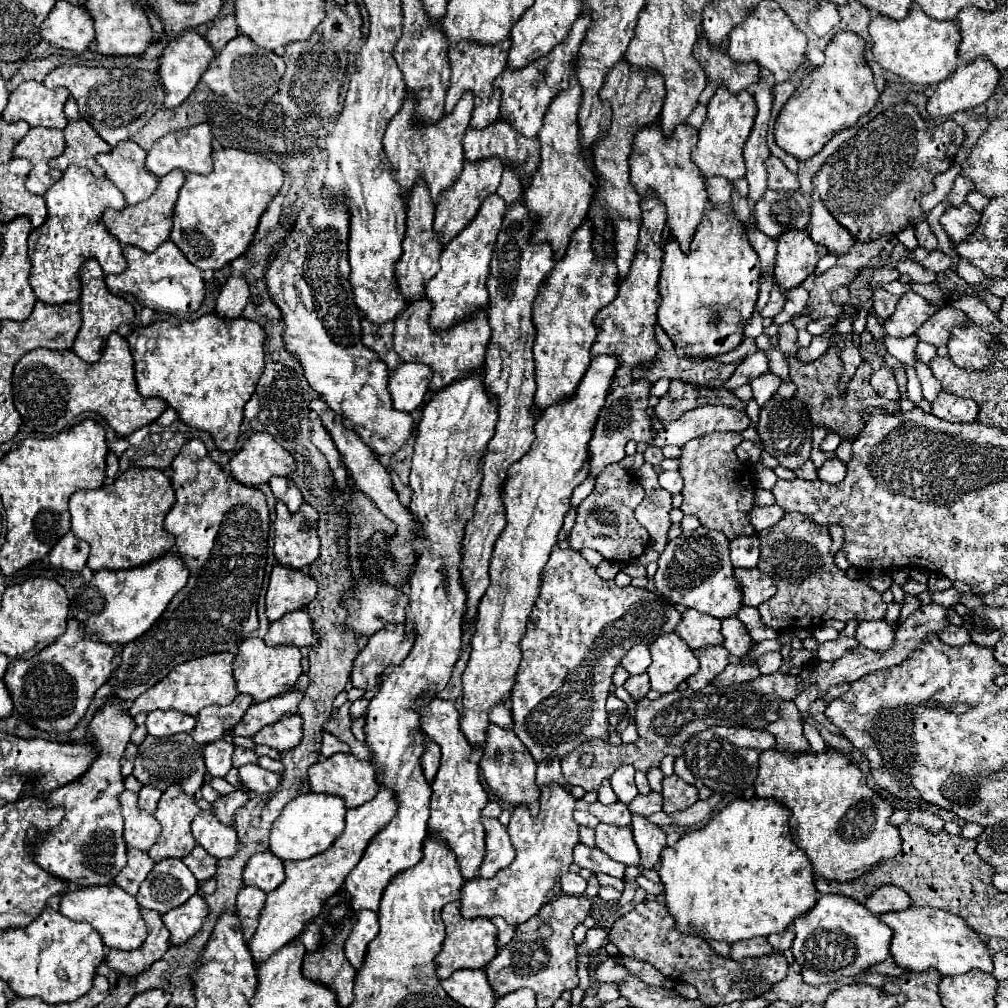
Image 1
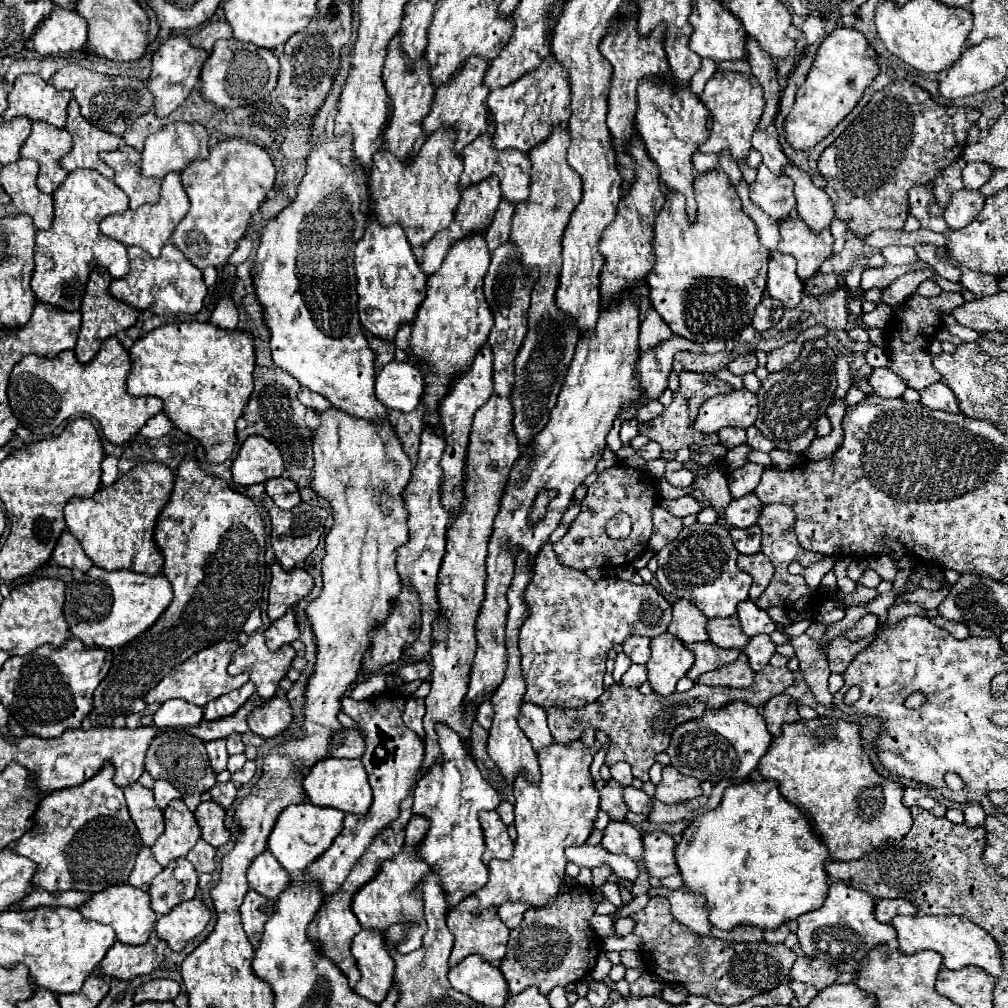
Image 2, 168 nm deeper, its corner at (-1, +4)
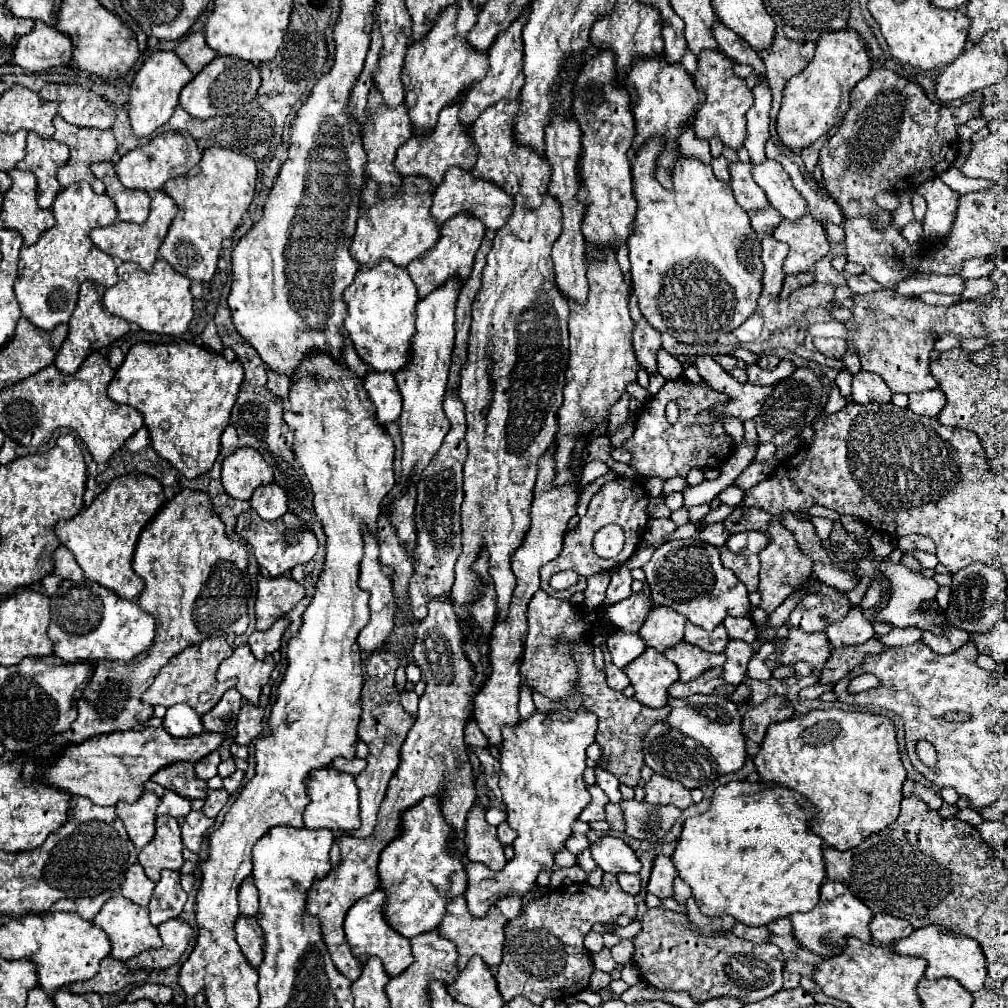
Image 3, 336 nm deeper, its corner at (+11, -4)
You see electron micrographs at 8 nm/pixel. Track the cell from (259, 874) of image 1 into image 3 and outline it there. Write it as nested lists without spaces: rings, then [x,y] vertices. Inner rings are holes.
[[[248,876],[238,892],[238,902],[240,902],[240,914],[256,918],[258,916],[258,890],[254,886],[252,876]]]

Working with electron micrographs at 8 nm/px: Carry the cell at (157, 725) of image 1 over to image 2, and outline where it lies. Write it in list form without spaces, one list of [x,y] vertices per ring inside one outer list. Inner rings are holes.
[[[168,700],[154,714],[156,728],[190,728],[198,726],[204,710],[186,700]]]

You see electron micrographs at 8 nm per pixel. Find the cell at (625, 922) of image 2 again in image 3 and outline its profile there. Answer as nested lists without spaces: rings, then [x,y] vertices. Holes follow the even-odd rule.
[[[632,920],[632,922],[630,922],[628,926],[624,926],[624,928],[618,926],[618,928],[614,930],[614,934],[624,940],[624,938],[634,938],[640,930],[642,930],[642,922],[640,922],[640,920]]]

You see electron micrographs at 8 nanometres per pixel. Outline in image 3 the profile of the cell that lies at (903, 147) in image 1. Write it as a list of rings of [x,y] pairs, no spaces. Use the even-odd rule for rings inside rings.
[[[874,68],[850,96],[850,110],[844,116],[838,132],[820,150],[820,168],[824,174],[824,184],[830,196],[840,204],[846,218],[872,216],[876,226],[888,226],[892,222],[890,214],[876,206],[874,196],[878,192],[898,192],[912,190],[934,176],[948,170],[958,156],[958,134],[956,128],[966,120],[980,114],[980,102],[968,102],[962,106],[934,104],[926,92],[912,80],[898,76],[886,68]]]

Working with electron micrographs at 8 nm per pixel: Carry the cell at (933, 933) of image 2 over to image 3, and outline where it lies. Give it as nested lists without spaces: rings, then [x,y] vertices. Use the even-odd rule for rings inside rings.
[[[924,926],[914,930],[910,936],[900,938],[894,944],[894,950],[898,954],[906,954],[906,956],[922,956],[928,960],[926,968],[926,978],[928,980],[938,980],[938,978],[956,978],[966,990],[976,992],[984,986],[984,978],[986,978],[986,958],[984,952],[980,948],[980,944],[968,936],[962,934],[952,934],[946,932],[940,926]]]

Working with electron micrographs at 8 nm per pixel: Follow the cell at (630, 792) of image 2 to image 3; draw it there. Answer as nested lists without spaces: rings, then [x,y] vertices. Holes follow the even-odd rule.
[[[612,802],[606,804],[606,822],[610,824],[612,830],[616,830],[616,832],[624,832],[626,822],[624,822],[624,814],[622,814],[622,810],[620,810],[618,804],[612,804]]]

